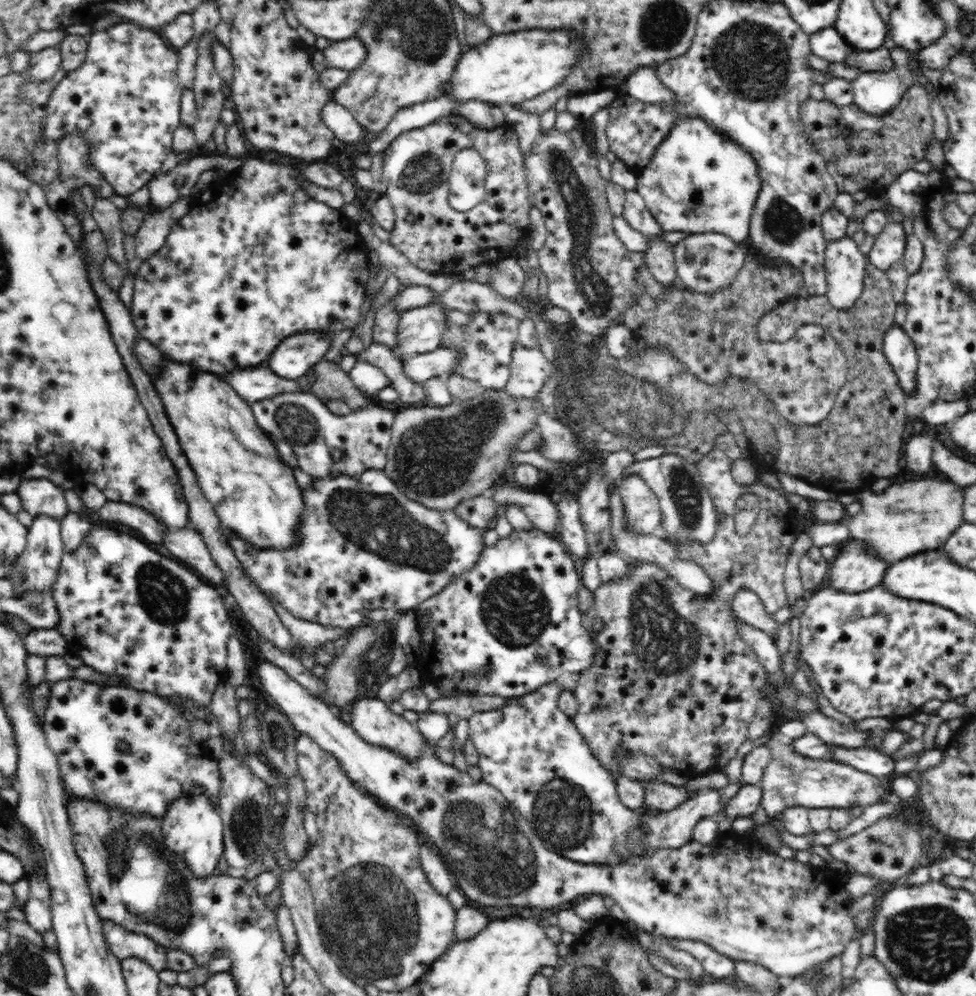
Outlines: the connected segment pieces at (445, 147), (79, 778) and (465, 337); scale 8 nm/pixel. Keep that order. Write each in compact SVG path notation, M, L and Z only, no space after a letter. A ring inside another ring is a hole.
M451 112L438 121L398 135L379 155L378 163L383 169L383 178L389 181L384 196L390 199L396 215L394 228L390 230L390 244L417 268L434 274L458 274L460 271L466 273L484 265L498 264L515 255L517 246L528 237L530 189L524 174L523 152L519 147L518 135L513 130L506 128L482 130L464 116ZM462 149L478 151L487 169L485 195L466 213L450 208L450 201L447 200L450 198L447 179L450 178L451 165L456 153Z
M62 679L50 685L43 729L50 749L61 766L68 798L90 799L118 807L124 813L150 815L162 820L167 806L182 795L202 794L217 806L221 778L216 759L192 742L190 723L174 705L156 694L128 686L104 686L82 679Z
M478 312L474 316L468 315L466 326L446 326L446 334L442 338L442 345L458 349L460 358L452 373L478 382L485 389L504 389L510 378L509 364L514 345L518 343L520 321L507 314L490 316L485 312Z

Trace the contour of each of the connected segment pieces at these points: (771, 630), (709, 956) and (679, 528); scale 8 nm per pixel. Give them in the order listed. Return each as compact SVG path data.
M751 590L736 592L733 601L733 613L744 624L763 630L772 639L777 636L778 623L768 614L758 594Z
M667 938L669 946L676 950L684 950L691 956L694 956L706 972L710 979L722 979L729 976L736 976L736 967L734 961L722 954L719 954L714 948L706 945L704 942L688 939Z
M662 453L658 458L648 458L643 462L634 462L629 468L618 475L615 488L621 486L626 476L636 474L647 482L648 487L659 499L662 534L675 546L686 544L686 542L698 542L699 544L710 544L718 530L718 520L711 497L702 485L699 469L694 462L687 462L686 458L678 453Z

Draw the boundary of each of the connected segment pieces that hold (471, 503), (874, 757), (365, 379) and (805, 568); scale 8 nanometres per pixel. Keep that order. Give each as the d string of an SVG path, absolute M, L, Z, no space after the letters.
M487 494L476 498L467 499L454 507L453 511L468 525L476 529L488 529L488 524L496 515L496 502Z
M828 745L828 749L833 750L832 755L834 755L834 761L848 763L850 766L853 766L862 772L876 777L883 776L884 778L888 778L895 773L895 761L878 749L870 750L868 748L860 747L849 750L844 746L834 745Z
M357 359L349 372L354 386L368 398L377 400L377 394L386 386L391 386L389 378L382 372L381 368L374 366L368 361Z
M811 547L798 562L800 578L804 585L804 595L809 595L826 583L830 561L822 554L821 549Z

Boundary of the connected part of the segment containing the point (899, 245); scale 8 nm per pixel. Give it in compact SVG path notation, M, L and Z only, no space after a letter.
M892 221L875 236L872 250L867 254L867 260L880 271L887 272L903 258L907 234L902 227L902 223Z

